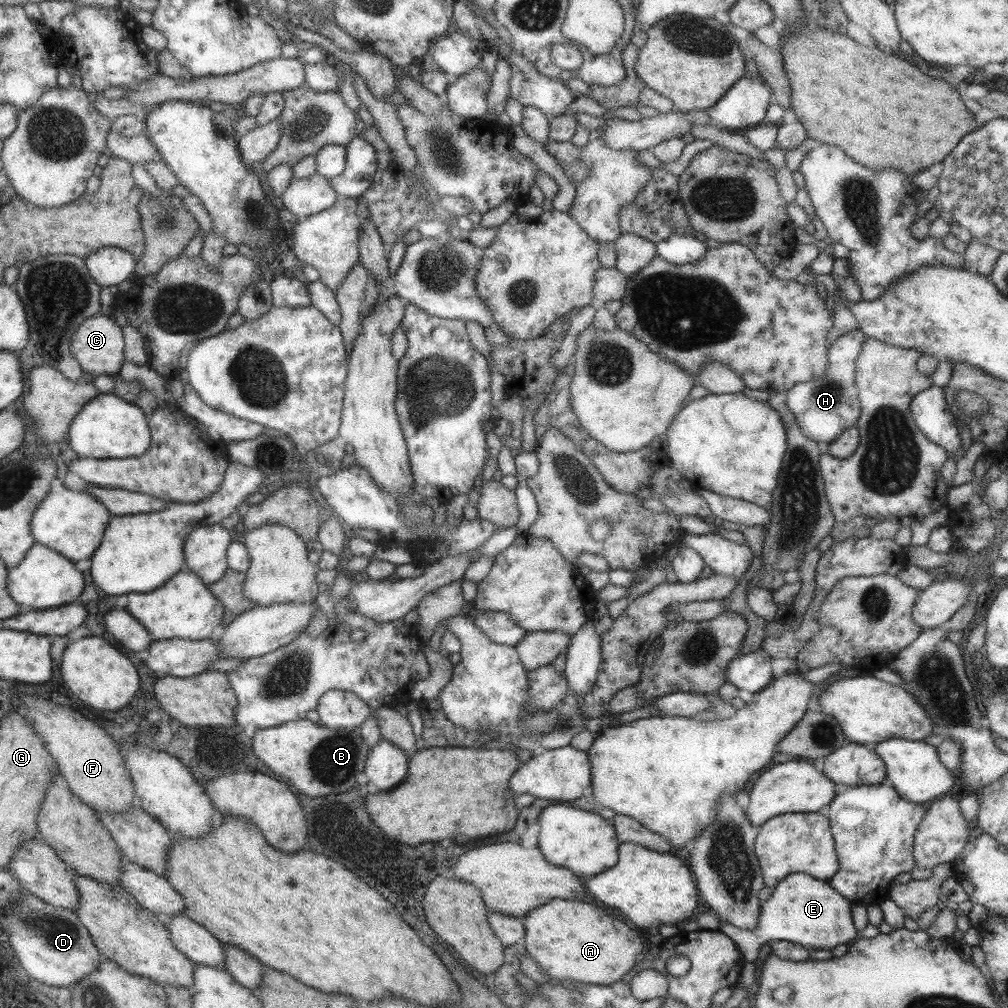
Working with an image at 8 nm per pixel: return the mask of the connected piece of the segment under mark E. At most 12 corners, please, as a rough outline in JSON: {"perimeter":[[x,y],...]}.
{"perimeter":[[789,874],[760,904],[757,926],[718,930],[750,962],[787,940],[832,949],[859,936],[851,902],[827,882]]}

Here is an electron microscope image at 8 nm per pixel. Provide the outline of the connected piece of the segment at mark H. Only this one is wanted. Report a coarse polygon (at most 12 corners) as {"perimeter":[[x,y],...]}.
{"perimeter":[[854,328],[826,345],[827,368],[786,404],[801,432],[833,442],[856,424]]}

